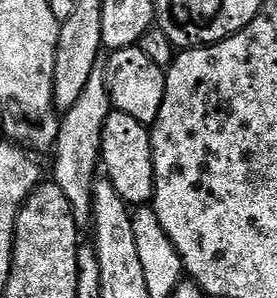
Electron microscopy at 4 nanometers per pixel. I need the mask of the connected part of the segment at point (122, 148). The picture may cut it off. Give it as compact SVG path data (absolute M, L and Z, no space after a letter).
M113 110L106 118L102 128L100 163L103 172L119 190L119 198L123 198L130 206L145 206L153 199L155 190L155 166L153 165L153 137L146 125L135 122L131 114L123 114Z

